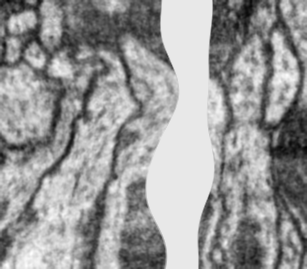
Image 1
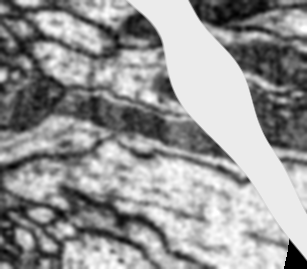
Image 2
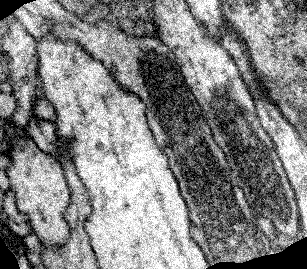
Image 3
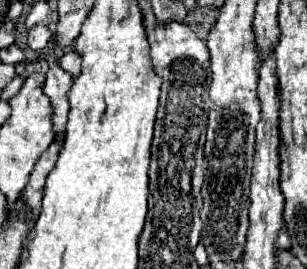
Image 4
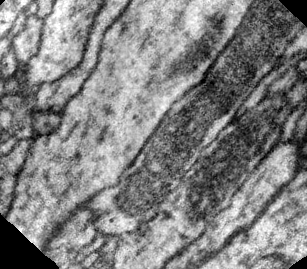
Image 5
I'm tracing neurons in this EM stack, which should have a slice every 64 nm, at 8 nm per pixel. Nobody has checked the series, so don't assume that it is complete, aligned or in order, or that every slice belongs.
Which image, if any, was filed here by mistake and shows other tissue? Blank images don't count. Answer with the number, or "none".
none

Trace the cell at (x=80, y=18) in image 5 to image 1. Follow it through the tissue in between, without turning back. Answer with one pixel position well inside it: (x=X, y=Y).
(x=20, y=100)

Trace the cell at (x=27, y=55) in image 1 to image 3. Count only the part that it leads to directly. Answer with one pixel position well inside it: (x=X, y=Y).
(x=45, y=132)

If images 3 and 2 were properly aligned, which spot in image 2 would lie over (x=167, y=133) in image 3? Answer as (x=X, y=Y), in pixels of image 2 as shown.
(x=138, y=137)

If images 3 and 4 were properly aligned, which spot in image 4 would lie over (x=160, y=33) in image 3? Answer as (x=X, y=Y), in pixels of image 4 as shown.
(x=211, y=51)

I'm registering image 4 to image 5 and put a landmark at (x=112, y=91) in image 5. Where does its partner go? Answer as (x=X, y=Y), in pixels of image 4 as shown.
(x=94, y=137)

